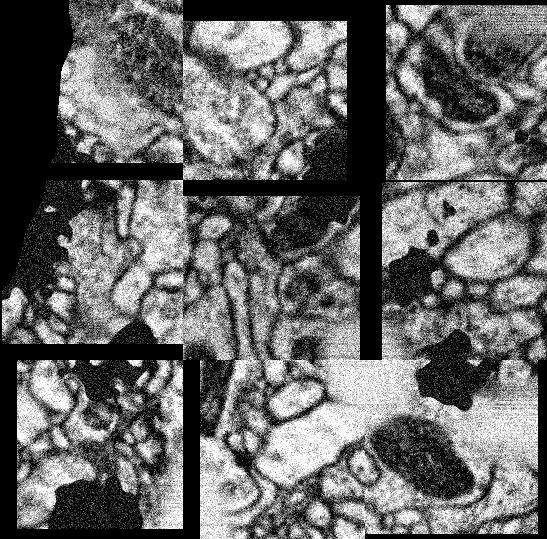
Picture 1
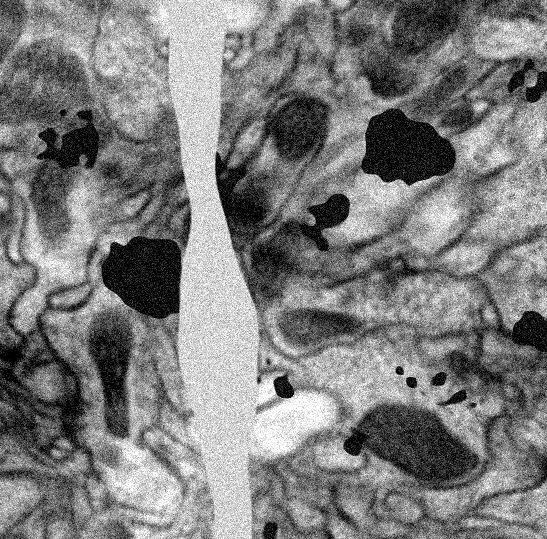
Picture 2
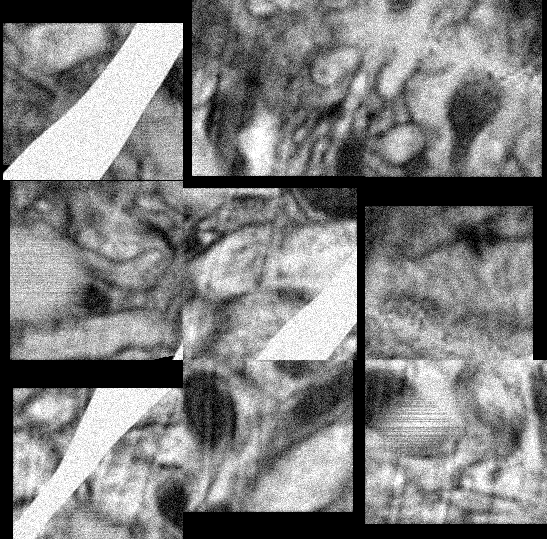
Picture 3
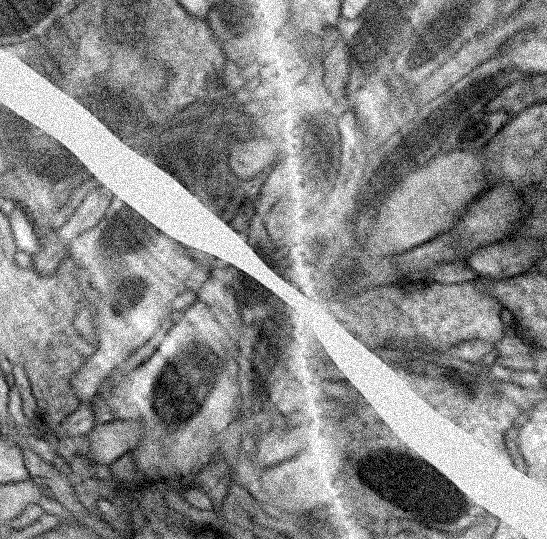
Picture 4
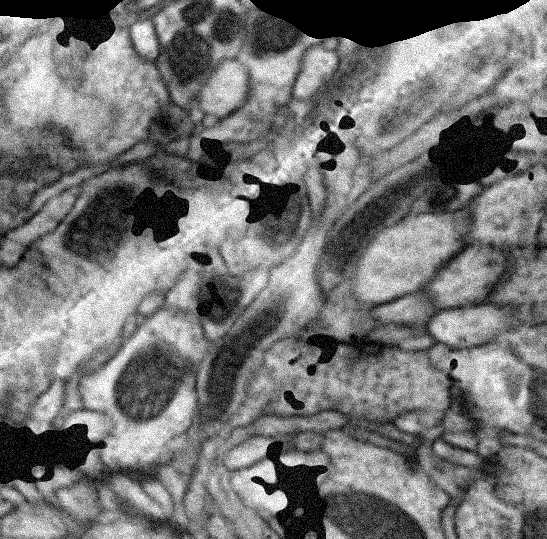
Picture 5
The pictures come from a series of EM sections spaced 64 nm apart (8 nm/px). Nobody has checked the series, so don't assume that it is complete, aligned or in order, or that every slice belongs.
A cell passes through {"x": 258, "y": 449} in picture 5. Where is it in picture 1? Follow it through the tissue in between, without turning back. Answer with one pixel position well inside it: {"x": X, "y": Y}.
{"x": 293, "y": 399}

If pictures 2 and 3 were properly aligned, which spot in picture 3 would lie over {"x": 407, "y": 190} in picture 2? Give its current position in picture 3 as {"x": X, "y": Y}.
{"x": 330, "y": 474}

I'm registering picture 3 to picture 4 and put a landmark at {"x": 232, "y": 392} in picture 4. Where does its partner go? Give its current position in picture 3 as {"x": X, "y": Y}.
{"x": 526, "y": 104}

